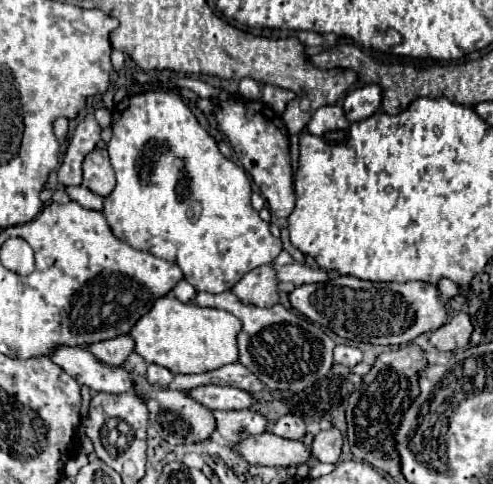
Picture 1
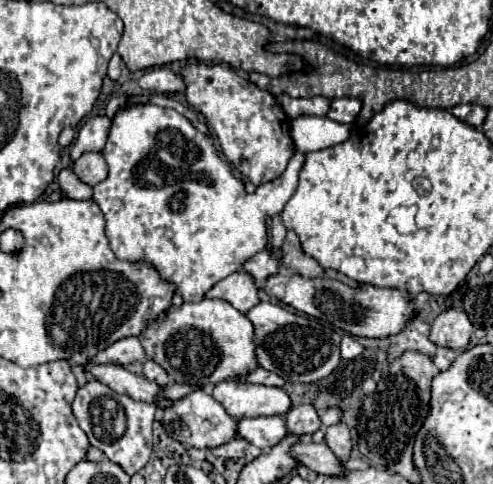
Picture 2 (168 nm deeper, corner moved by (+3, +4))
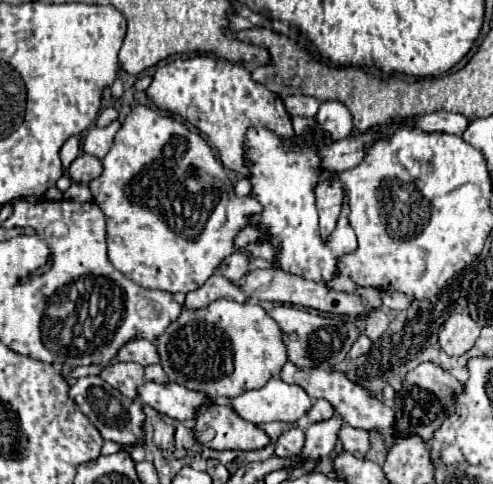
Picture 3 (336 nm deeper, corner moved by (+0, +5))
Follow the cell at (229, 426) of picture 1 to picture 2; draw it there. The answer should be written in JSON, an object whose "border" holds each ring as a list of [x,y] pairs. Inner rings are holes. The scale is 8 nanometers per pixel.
{"border":[[[260,416],[238,420],[238,436],[246,438],[258,448],[272,448],[288,436],[288,428],[282,416]]]}

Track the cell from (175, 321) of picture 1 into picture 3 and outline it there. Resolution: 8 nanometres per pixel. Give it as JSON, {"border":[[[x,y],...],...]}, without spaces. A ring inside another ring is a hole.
{"border":[[[217,299],[201,309],[183,309],[179,319],[173,321],[157,339],[155,347],[161,359],[161,365],[173,383],[179,383],[191,391],[205,393],[211,399],[231,399],[245,391],[263,387],[281,365],[287,361],[283,341],[279,337],[279,327],[267,315],[261,305],[235,303],[231,299]]]}

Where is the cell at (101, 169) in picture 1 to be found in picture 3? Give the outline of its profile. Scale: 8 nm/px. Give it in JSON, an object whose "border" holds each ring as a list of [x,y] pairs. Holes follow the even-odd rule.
{"border":[[[83,153],[83,155],[79,155],[79,157],[71,163],[71,167],[69,167],[69,177],[71,177],[73,181],[79,181],[79,183],[91,183],[95,177],[101,175],[101,171],[103,171],[101,161],[99,161],[97,157],[93,157],[93,155]]]}

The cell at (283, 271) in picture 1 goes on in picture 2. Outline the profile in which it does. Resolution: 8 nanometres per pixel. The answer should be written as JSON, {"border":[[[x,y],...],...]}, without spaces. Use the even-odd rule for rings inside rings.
{"border":[[[268,248],[268,250],[248,258],[248,262],[244,262],[242,270],[252,274],[254,282],[262,282],[262,280],[266,280],[272,274],[278,274],[282,270],[282,266],[280,266],[280,260],[270,256],[270,248]]]}

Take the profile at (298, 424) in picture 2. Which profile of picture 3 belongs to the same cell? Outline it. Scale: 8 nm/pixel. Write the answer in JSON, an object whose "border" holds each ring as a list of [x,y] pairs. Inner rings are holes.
{"border":[[[323,399],[315,401],[315,403],[313,403],[313,407],[307,411],[307,417],[309,417],[309,421],[311,421],[311,423],[327,421],[327,419],[331,419],[333,415],[335,415],[335,411],[333,411],[333,409],[331,409],[331,405],[329,405],[327,401],[323,401]]]}

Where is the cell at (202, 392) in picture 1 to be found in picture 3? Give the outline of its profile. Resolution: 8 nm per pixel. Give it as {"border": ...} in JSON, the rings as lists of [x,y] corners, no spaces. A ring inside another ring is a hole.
{"border":[[[271,377],[261,389],[247,391],[231,399],[233,411],[259,425],[267,421],[285,421],[293,423],[311,407],[309,395],[297,385],[287,385]]]}

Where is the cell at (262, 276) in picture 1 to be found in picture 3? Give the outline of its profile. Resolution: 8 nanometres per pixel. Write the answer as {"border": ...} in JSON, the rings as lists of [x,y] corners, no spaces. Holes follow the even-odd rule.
{"border":[[[215,273],[207,279],[207,283],[203,287],[199,287],[197,291],[191,291],[185,299],[185,307],[189,309],[199,309],[203,305],[209,305],[215,299],[233,299],[237,303],[247,303],[247,295],[243,293],[243,289],[233,283],[227,281],[227,277],[223,277],[221,273]]]}

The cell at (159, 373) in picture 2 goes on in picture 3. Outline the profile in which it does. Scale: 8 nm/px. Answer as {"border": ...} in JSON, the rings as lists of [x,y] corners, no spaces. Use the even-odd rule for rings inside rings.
{"border":[[[159,363],[145,367],[145,379],[147,379],[147,381],[159,381],[159,383],[167,383],[167,381],[169,381],[167,373],[163,371],[163,367],[161,367]]]}

